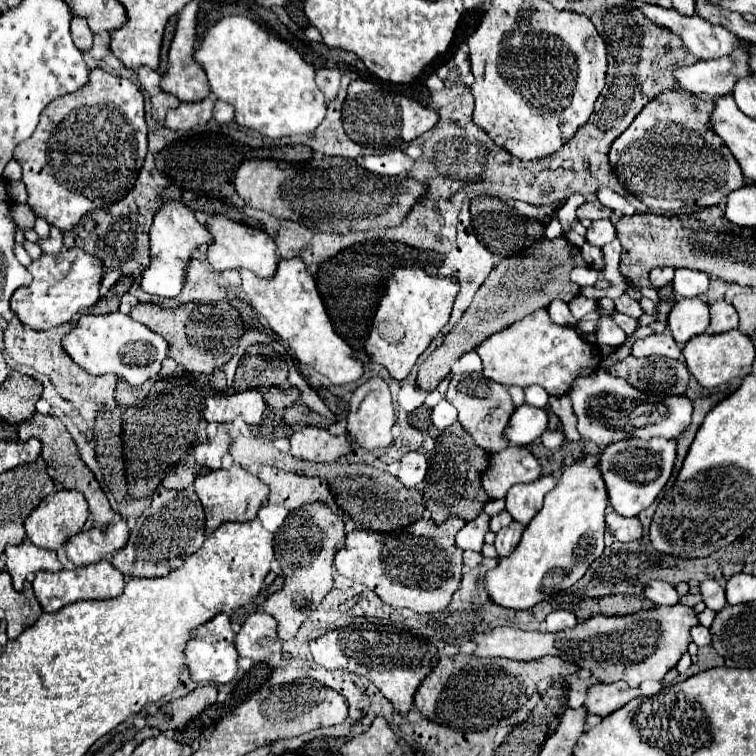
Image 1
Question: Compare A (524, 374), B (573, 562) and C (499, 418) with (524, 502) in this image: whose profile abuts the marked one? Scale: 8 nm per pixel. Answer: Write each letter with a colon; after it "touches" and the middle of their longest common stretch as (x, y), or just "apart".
A: apart
B: touches (542, 501)
C: apart

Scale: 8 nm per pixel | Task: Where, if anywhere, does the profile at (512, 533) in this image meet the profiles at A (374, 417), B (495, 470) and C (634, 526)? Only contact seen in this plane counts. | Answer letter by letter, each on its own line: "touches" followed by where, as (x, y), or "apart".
A: apart
B: apart
C: apart

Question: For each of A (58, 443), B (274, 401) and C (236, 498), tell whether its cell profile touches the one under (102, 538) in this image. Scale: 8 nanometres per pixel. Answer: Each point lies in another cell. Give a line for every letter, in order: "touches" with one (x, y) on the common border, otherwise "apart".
A: touches (104, 525)
B: apart
C: apart

